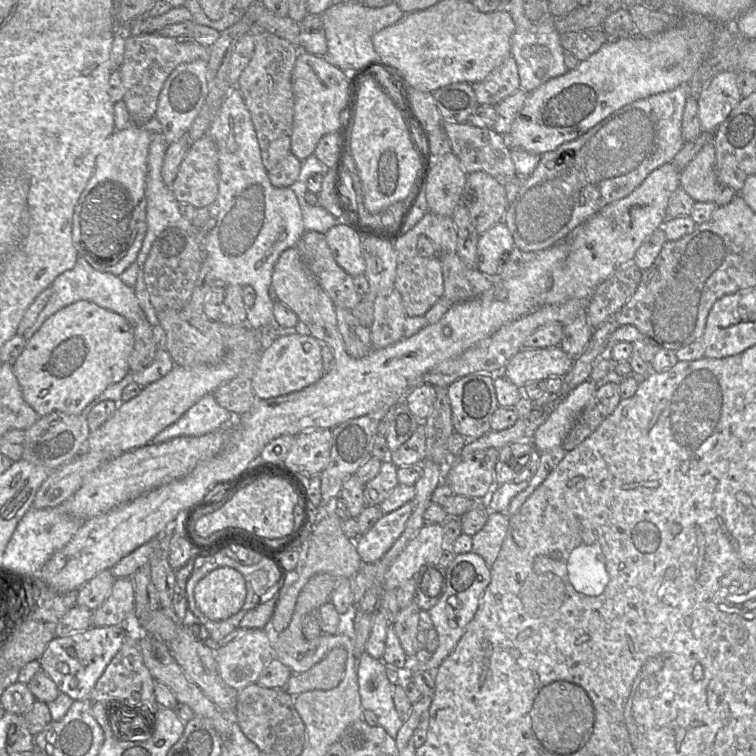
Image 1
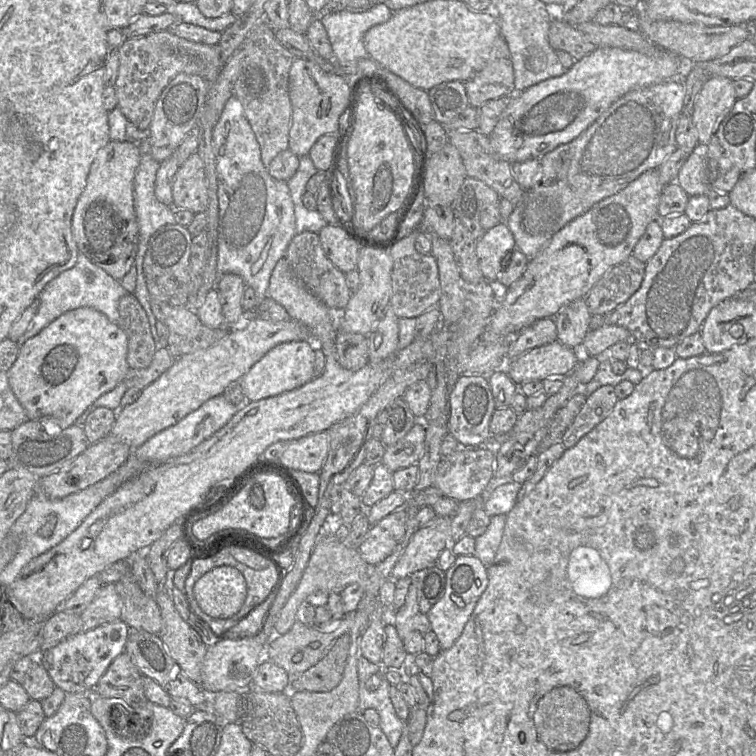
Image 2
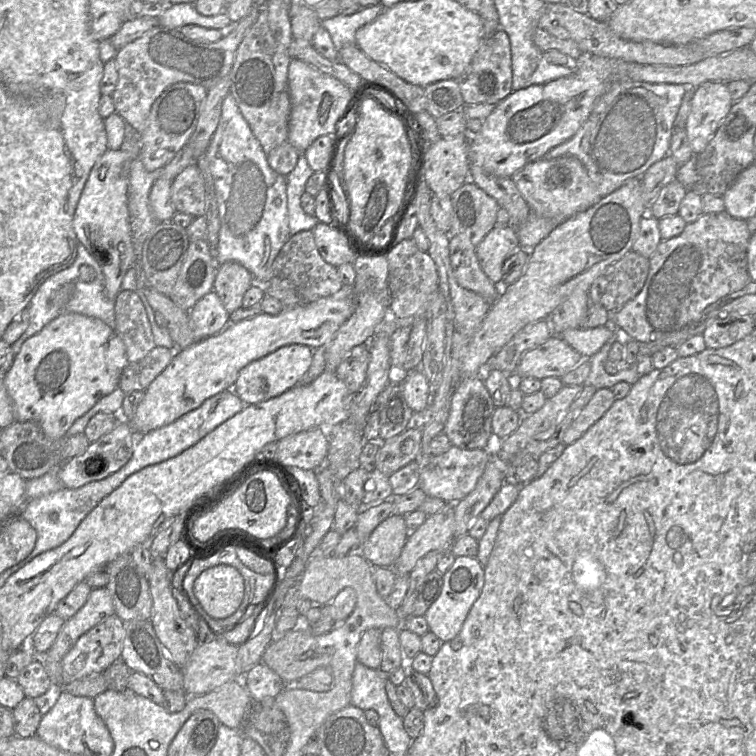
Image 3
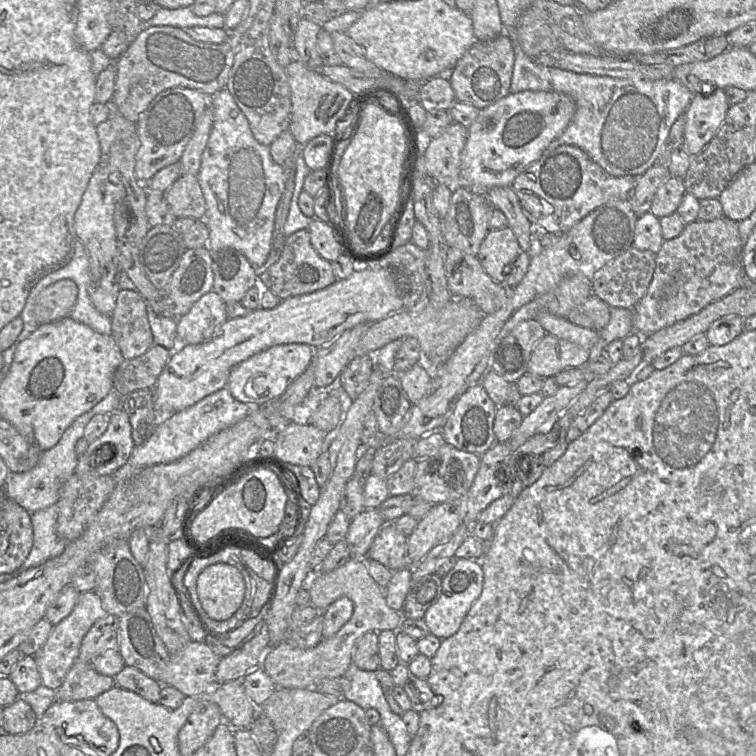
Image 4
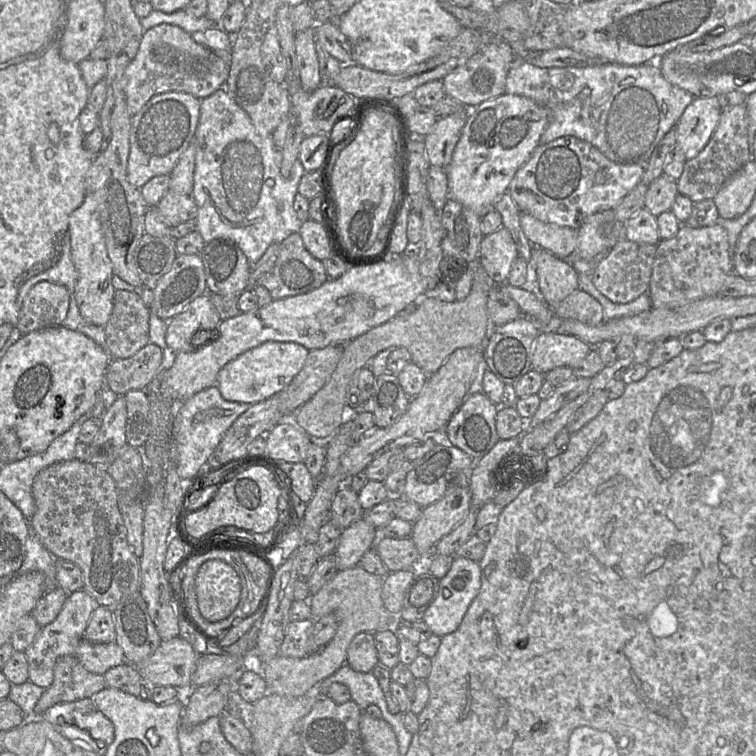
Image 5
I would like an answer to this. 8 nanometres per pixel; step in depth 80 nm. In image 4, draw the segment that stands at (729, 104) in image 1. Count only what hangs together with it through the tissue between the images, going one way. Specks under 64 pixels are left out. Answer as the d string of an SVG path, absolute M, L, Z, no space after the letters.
M715 88L709 95L694 94L691 102L685 111L685 128L683 139L687 147L687 152L691 155L700 153L712 140L719 128L723 124L729 105L725 89Z

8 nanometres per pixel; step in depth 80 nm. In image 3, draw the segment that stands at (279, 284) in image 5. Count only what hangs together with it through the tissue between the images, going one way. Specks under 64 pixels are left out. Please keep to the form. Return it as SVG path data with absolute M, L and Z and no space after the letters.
M312 230L300 231L290 236L273 262L274 276L286 279L303 302L331 296L343 287L337 268L327 263L320 255Z

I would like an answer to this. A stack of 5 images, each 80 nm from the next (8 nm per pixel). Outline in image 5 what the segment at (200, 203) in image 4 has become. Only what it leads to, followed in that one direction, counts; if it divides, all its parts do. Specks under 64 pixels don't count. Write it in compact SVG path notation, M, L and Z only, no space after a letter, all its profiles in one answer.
M168 190L155 206L160 219L169 227L195 220L198 207L191 195L181 195Z

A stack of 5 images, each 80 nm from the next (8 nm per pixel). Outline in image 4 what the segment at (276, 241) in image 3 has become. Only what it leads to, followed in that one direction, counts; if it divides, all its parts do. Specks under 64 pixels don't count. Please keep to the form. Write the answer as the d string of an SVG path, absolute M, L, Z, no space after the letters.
M221 89L208 97L214 111L213 126L196 175L206 203L206 212L203 217L209 230L206 247L209 250L228 247L236 249L256 269L260 269L266 262L271 249L275 213L285 189L283 169L273 161L270 147L255 139L247 118L227 89Z

